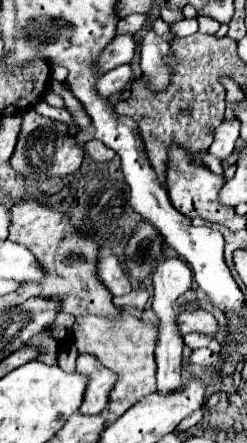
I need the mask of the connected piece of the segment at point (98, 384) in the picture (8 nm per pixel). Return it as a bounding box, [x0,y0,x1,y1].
[77,355,117,415]

